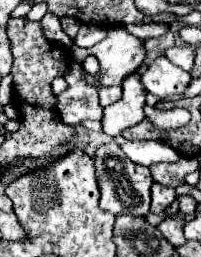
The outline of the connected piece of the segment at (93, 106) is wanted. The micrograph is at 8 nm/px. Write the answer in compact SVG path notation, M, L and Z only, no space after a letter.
M71 63L65 73L67 89L55 97L55 107L65 125L77 125L83 119L101 121L103 107L99 105L95 85L87 85L81 63Z

